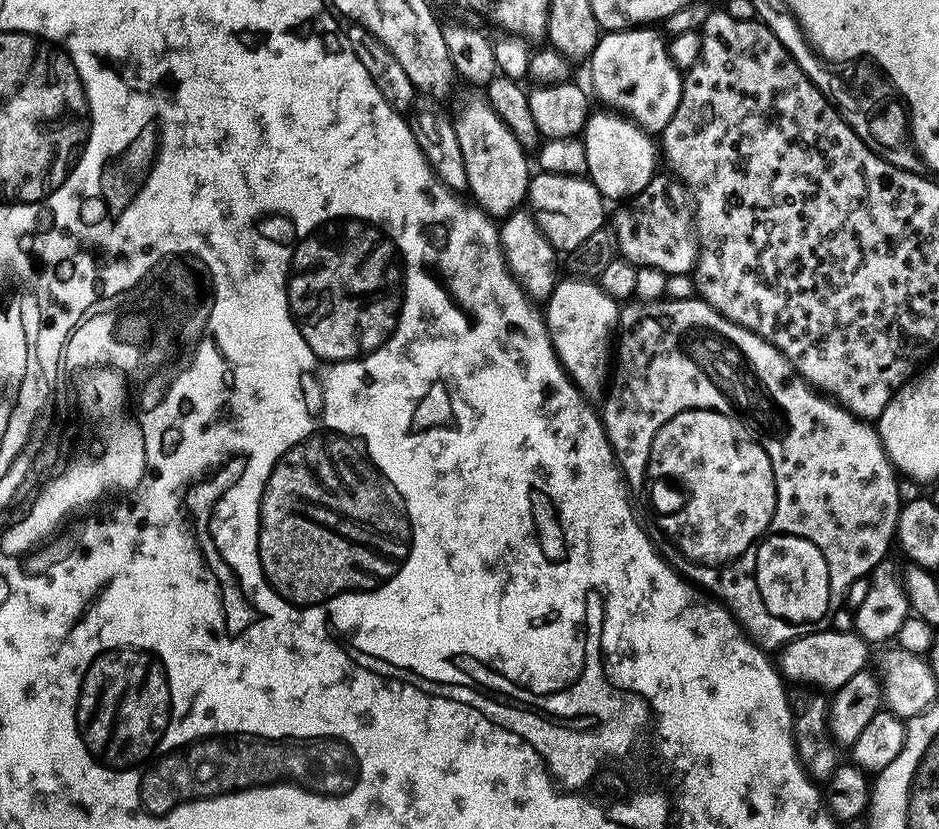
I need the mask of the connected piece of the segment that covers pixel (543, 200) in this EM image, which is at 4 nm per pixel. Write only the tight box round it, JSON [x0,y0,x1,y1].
[526,170,605,253]

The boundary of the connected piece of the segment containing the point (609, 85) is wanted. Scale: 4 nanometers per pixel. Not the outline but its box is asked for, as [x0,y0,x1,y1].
[590,26,684,134]

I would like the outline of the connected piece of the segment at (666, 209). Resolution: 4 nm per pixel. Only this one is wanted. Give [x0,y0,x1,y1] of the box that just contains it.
[614,174,698,275]

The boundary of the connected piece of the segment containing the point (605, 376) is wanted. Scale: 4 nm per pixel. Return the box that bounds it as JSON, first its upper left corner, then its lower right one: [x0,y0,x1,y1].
[546,279,620,402]

